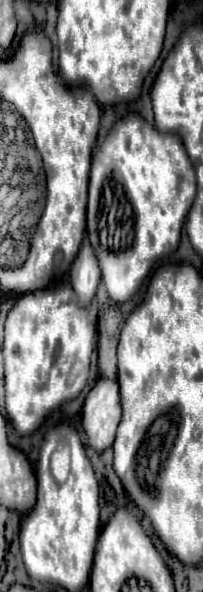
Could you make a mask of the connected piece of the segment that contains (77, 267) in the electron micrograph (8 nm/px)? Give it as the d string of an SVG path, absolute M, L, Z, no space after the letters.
M88 237L84 239L76 261L72 263L70 283L72 283L72 289L78 295L78 301L82 303L82 307L88 307L90 301L94 299L96 287L100 283L100 267L98 267L94 253L92 253Z

